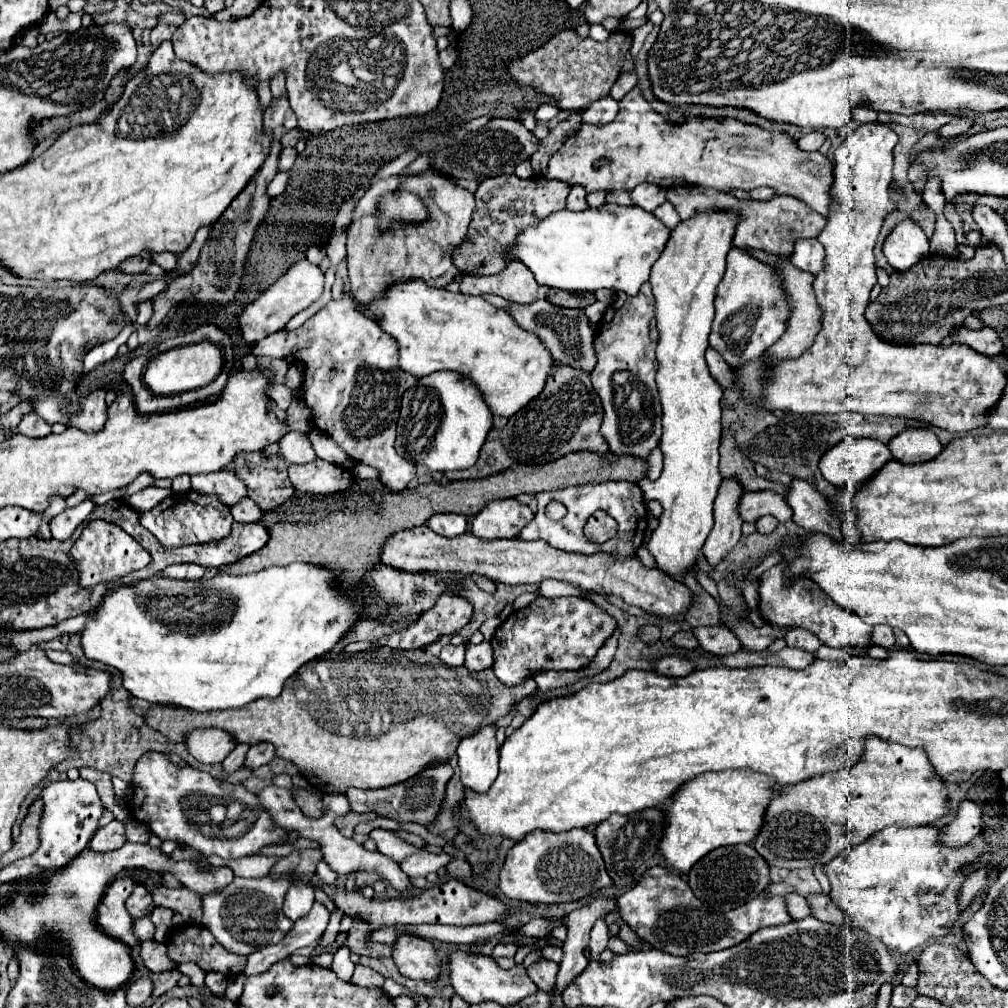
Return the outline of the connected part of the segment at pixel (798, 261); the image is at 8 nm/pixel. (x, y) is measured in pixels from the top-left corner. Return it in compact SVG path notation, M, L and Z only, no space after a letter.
M811 238L811 240L799 240L795 242L793 254L789 256L791 262L805 272L817 274L823 268L823 258L825 258L825 250L819 244L819 240Z

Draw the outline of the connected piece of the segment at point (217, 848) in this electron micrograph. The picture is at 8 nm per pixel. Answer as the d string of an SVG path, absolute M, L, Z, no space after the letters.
M145 752L135 766L135 780L133 780L133 798L131 798L131 812L137 822L145 822L153 834L161 840L173 840L181 846L193 846L203 854L217 854L221 858L243 858L255 856L261 848L271 844L285 844L289 840L289 832L275 824L271 814L259 804L259 796L249 792L241 784L229 784L225 780L217 780L207 772L201 772L191 766L175 766L169 758L161 752Z

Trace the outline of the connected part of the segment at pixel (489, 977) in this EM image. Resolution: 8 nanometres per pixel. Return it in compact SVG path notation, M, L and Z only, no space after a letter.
M455 950L451 952L449 966L451 966L451 984L453 984L455 994L467 1000L469 1004L497 1002L499 1006L515 1006L539 990L531 982L523 966L513 966L511 970L503 970L495 964L491 956L477 956L477 954L469 954L463 950Z

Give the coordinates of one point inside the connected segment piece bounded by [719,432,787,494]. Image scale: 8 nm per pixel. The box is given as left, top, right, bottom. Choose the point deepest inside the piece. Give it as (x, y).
(734, 463)

